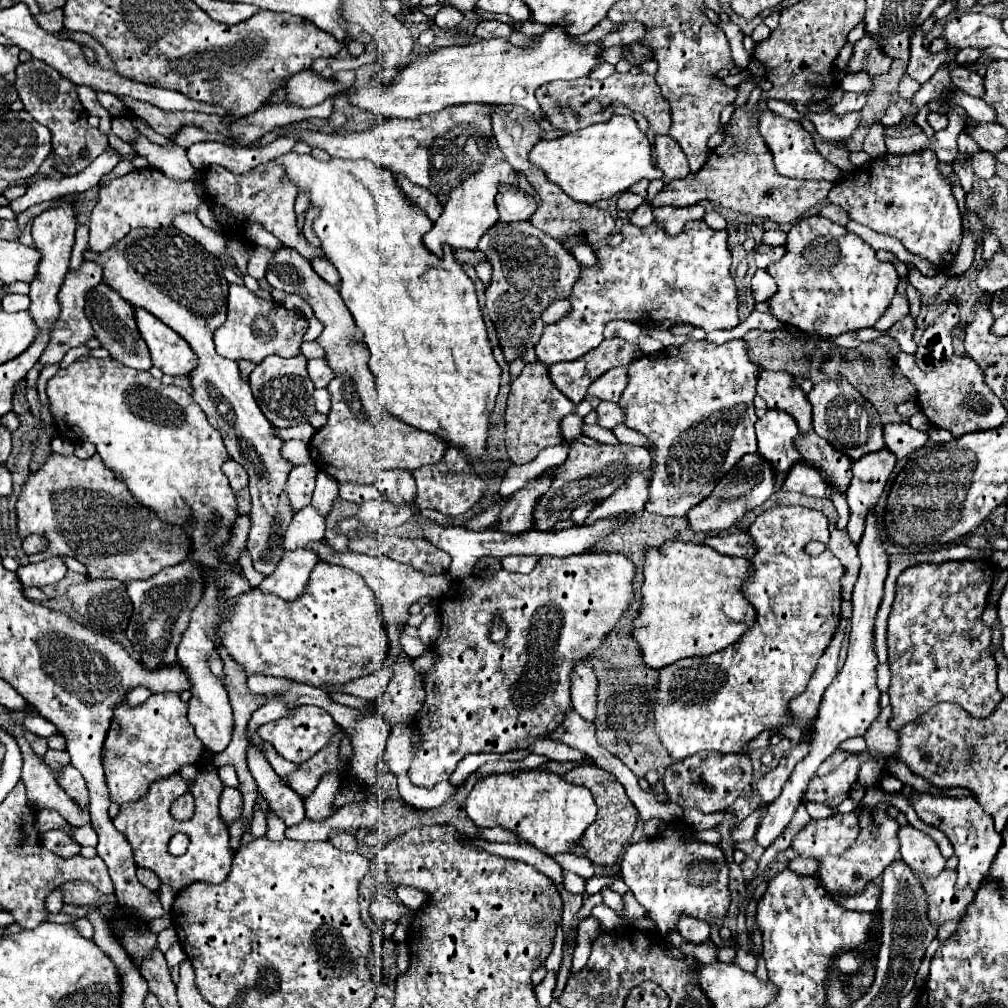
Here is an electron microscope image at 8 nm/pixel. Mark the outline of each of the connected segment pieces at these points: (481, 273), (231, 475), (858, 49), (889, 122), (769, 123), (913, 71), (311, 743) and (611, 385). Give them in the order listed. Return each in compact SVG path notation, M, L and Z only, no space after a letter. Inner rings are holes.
M488 260L478 262L474 268L476 268L478 278L484 282L484 286L488 286L488 284L490 284L490 278L492 278L492 268L490 268L490 262L488 262Z
M226 460L222 464L222 472L228 476L232 490L242 490L248 486L248 474L244 472L244 468L240 468L240 464L236 464L234 460Z
M864 34L864 38L860 38L854 44L854 54L850 58L850 64L846 68L846 72L868 72L870 76L878 76L890 70L892 58L884 54L884 48L876 42L876 38L870 34Z
M892 100L892 102L890 102L890 106L886 108L886 114L882 116L882 124L890 128L890 126L896 126L902 118L904 118L904 114L902 114L900 106L896 104L896 100Z
M762 112L760 114L760 132L762 132L768 148L772 148L776 170L782 176L804 178L804 180L834 180L838 176L840 170L816 150L810 132L806 132L800 122L782 118L772 112Z
M918 28L912 38L910 38L910 62L908 62L908 76L914 78L918 84L926 84L932 74L940 68L940 64L944 64L946 60L956 58L956 54L952 54L952 50L944 50L938 54L932 54L924 48L924 39L921 35L921 29Z
M302 704L302 706L292 708L292 714L290 716L260 726L258 728L258 734L266 742L270 742L282 758L286 758L286 760L290 760L294 764L302 764L302 762L310 760L316 752L320 752L324 746L330 744L332 736L338 732L336 728L338 728L338 724L332 720L332 716L328 712L324 712L318 706Z
M626 366L612 368L612 370L608 370L606 374L602 374L596 382L590 384L588 394L590 394L590 396L596 396L596 398L600 398L600 400L618 402L622 390L626 388L626 384L628 384L628 380L626 380Z

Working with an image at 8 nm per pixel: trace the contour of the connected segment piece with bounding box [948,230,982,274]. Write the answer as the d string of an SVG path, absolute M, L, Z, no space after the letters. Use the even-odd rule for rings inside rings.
M966 230L964 232L964 238L962 238L962 246L960 246L960 252L956 254L956 260L952 262L952 268L948 268L950 274L962 274L966 272L970 266L972 266L972 260L974 260L974 254L976 254L976 248L982 244L982 240L978 240L972 230Z

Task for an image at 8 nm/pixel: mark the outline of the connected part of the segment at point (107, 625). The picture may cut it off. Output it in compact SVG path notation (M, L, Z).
M88 578L80 584L72 584L64 596L72 604L74 612L80 614L86 622L90 622L92 630L96 630L104 636L112 636L116 632L126 630L128 618L132 614L132 602L126 594L126 584L122 584L118 580L106 580L106 578L98 578L98 580Z

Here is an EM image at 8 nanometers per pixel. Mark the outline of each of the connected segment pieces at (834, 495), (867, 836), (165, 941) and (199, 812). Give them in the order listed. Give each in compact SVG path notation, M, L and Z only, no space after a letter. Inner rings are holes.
M834 484L828 486L828 494L830 494L830 498L832 498L832 502L834 502L836 510L838 510L838 516L840 516L838 518L838 528L846 528L848 516L850 516L850 510L848 510L848 504L846 504L846 494L840 492L838 486L834 486Z
M858 806L860 810L860 834L852 848L848 848L842 856L824 856L818 858L818 874L820 874L820 884L828 892L848 892L848 894L858 894L866 888L868 882L876 880L888 864L892 864L898 854L900 854L900 840L898 840L898 822L890 820L886 812L878 808L868 808L868 806Z
M164 928L160 934L158 934L158 948L160 952L166 952L172 944L178 942L178 936L174 932L174 928Z
M206 764L198 768L198 778L192 786L186 786L180 774L170 776L164 780L156 780L156 784L152 784L148 794L142 796L140 800L122 804L120 814L114 818L114 826L130 842L136 864L154 870L160 882L170 884L174 890L186 888L188 884L194 884L194 882L208 882L208 884L224 882L232 866L234 850L230 848L228 828L222 822L222 816L218 810L218 798L222 788L224 784L220 782L216 768L212 764ZM186 792L194 796L196 812L190 818L190 822L176 822L176 818L172 818L170 814L170 806L178 796ZM178 832L184 832L190 838L190 846L184 856L176 858L168 852L168 842Z

